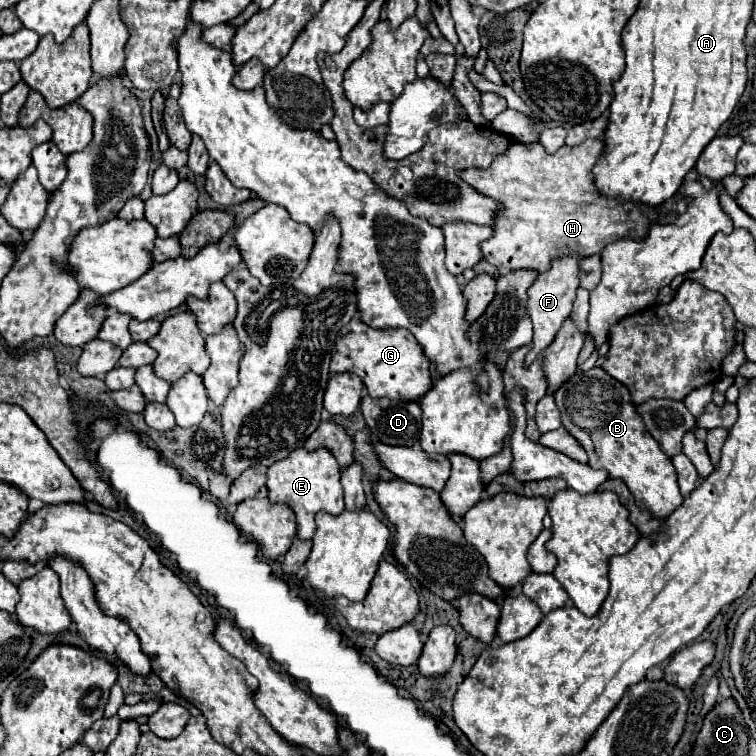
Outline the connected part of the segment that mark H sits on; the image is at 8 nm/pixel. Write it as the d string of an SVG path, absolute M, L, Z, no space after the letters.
M602 140L562 146L554 154L548 154L540 142L514 142L508 152L496 156L488 168L466 168L458 172L464 182L502 206L494 216L494 234L480 244L484 260L502 272L534 270L540 274L550 268L552 260L568 256L570 252L586 258L622 238L642 240L648 234L650 210L636 202L602 198L596 192L590 170L602 150Z

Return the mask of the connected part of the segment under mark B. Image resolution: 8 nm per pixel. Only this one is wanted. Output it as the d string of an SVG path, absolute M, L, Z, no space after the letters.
M592 368L588 372L576 372L556 390L554 398L562 412L564 428L542 434L540 444L578 462L586 462L588 454L588 464L592 468L606 470L610 478L620 478L636 498L636 504L640 504L640 508L648 508L648 512L652 512L652 516L660 516L660 520L666 520L682 504L676 470L644 428L644 422L640 422L624 384L612 380L612 376L602 368Z

